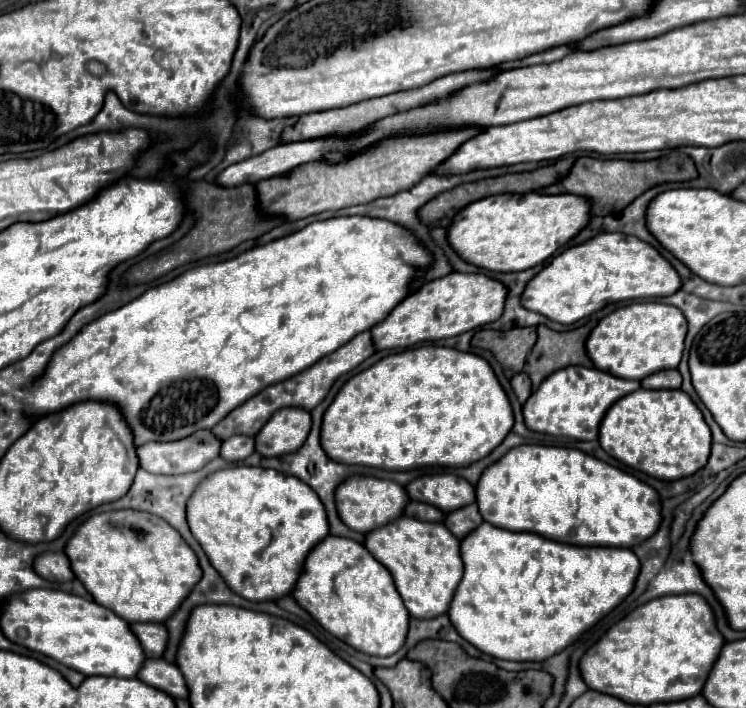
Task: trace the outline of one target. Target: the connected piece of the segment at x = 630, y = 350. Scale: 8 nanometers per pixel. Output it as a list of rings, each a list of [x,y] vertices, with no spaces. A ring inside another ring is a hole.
[[[632,303],[618,307],[592,329],[586,353],[594,367],[622,379],[644,379],[662,369],[676,369],[684,351],[686,317],[674,305]]]

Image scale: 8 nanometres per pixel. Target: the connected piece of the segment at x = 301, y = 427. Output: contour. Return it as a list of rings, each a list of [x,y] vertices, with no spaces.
[[[298,409],[276,411],[254,437],[256,453],[262,457],[282,457],[298,451],[310,431],[310,413]]]

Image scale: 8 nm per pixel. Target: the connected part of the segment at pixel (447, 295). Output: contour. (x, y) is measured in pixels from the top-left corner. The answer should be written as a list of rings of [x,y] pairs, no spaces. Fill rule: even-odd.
[[[450,273],[446,277],[428,281],[418,291],[400,301],[382,323],[370,329],[374,349],[406,349],[422,341],[456,337],[474,327],[496,321],[502,315],[504,299],[506,287],[486,275]]]

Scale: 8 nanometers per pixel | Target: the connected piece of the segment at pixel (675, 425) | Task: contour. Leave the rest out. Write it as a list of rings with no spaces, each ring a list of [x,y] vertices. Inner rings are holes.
[[[638,389],[614,403],[600,423],[602,449],[620,463],[650,477],[674,481],[694,475],[710,457],[712,435],[692,399],[682,389]]]

